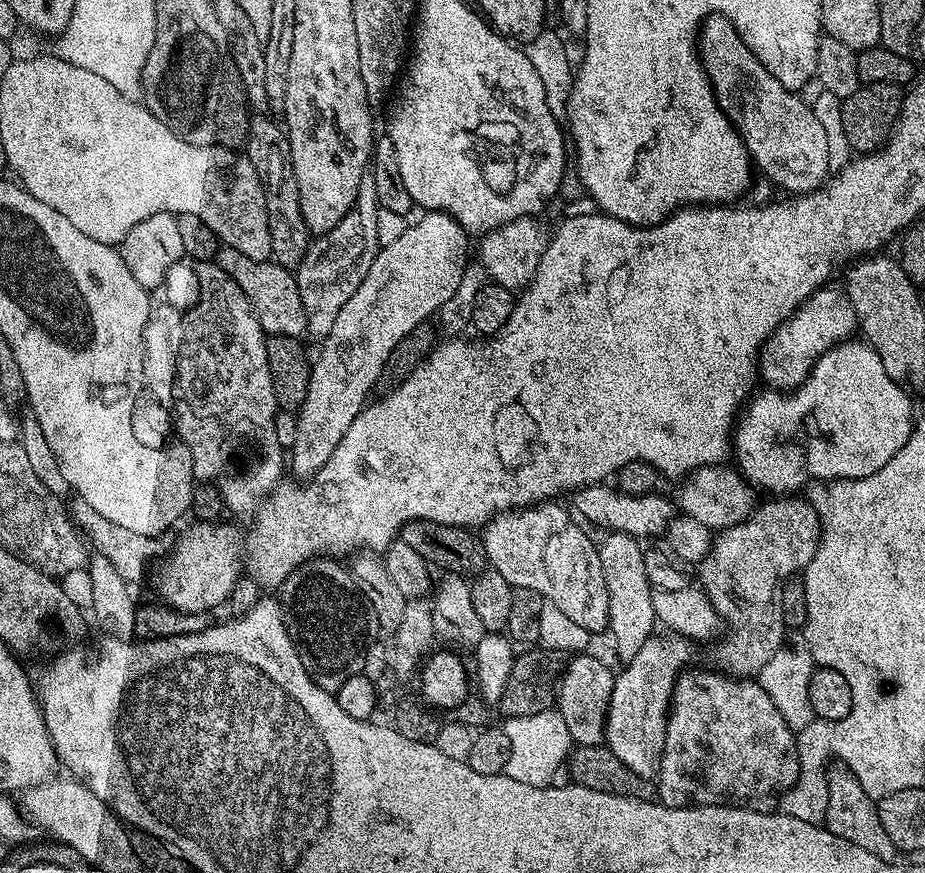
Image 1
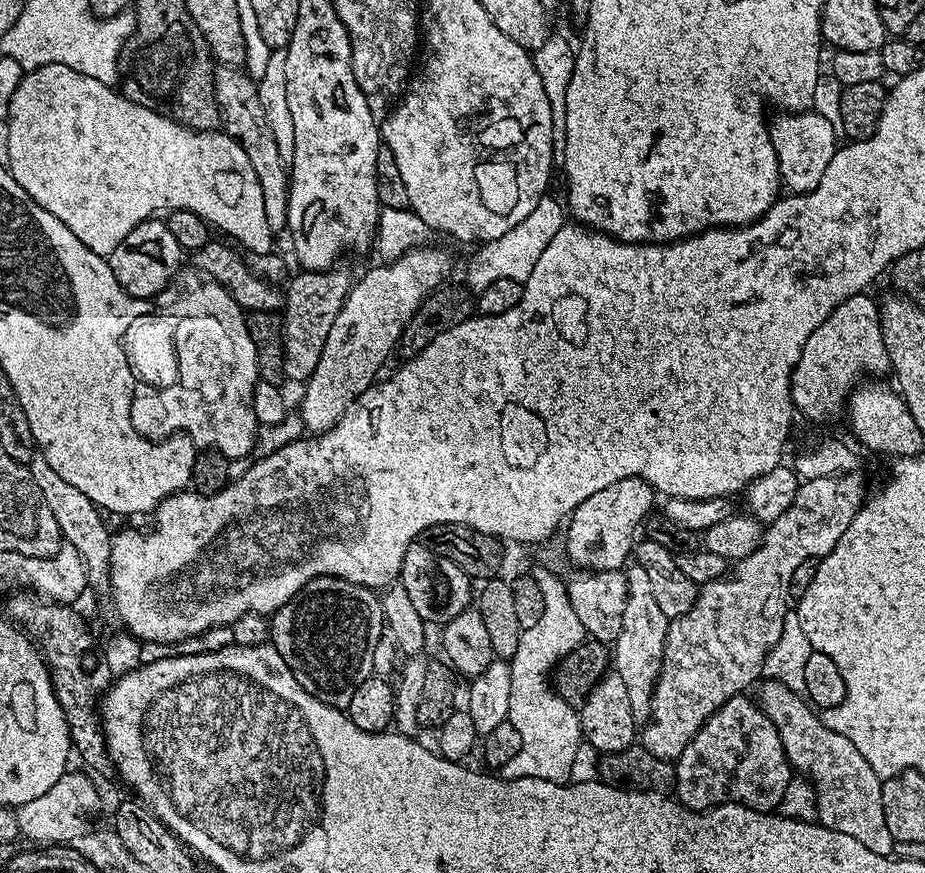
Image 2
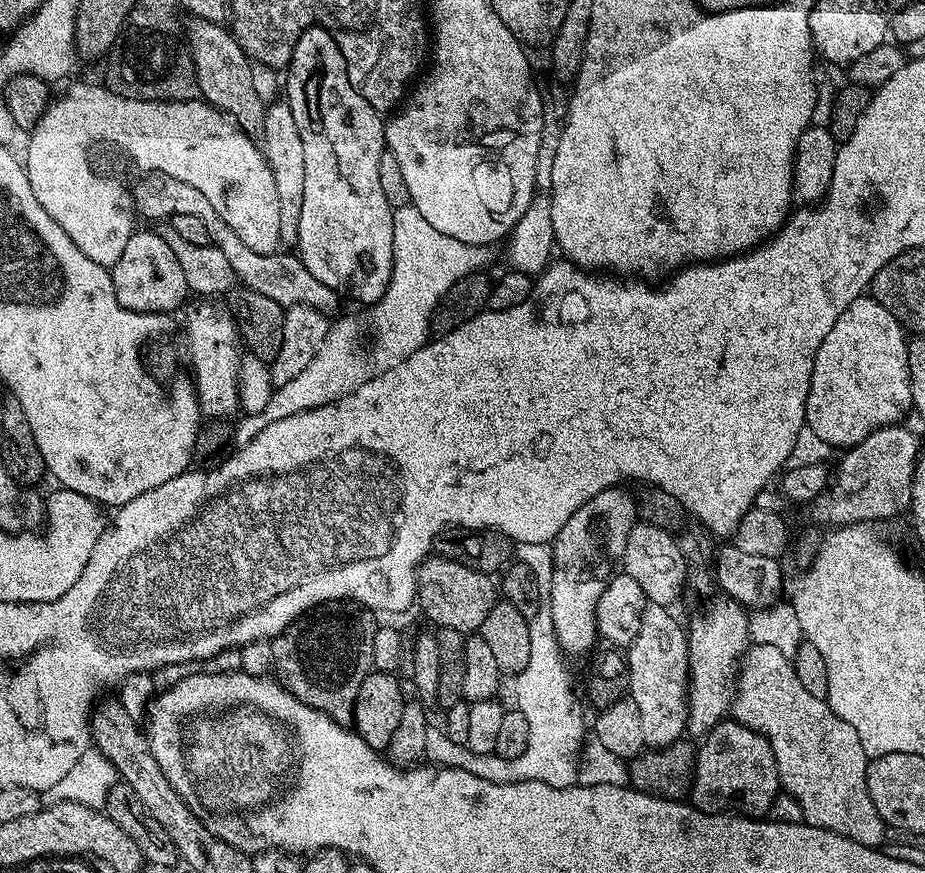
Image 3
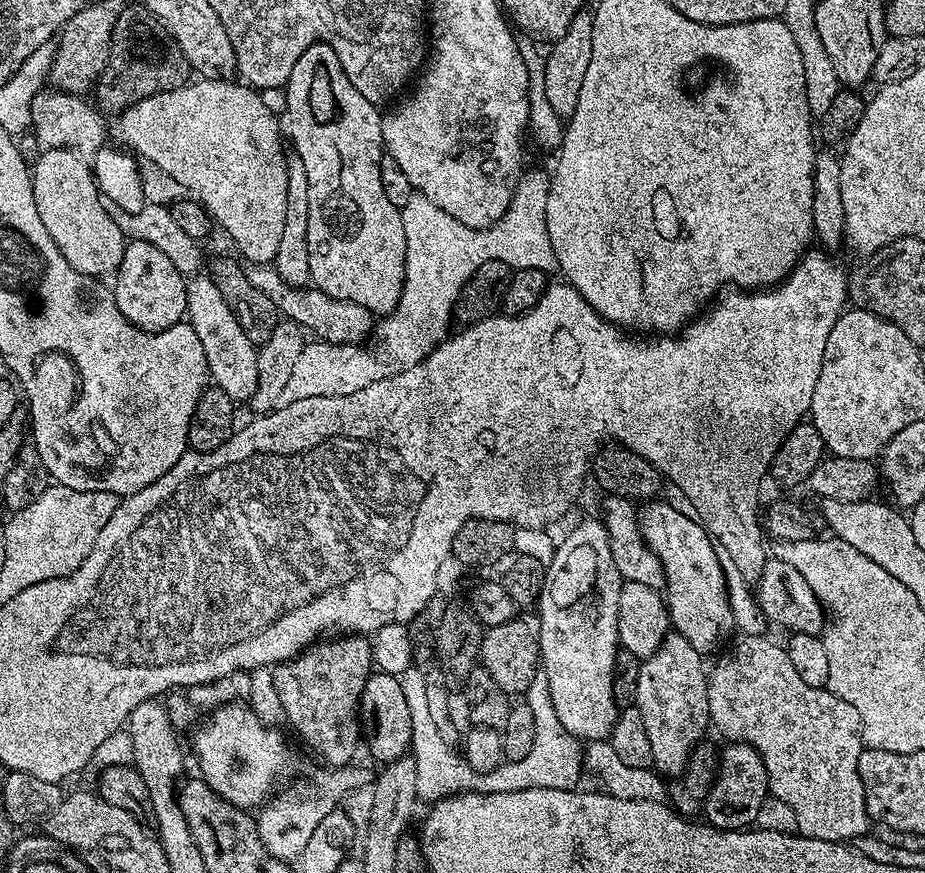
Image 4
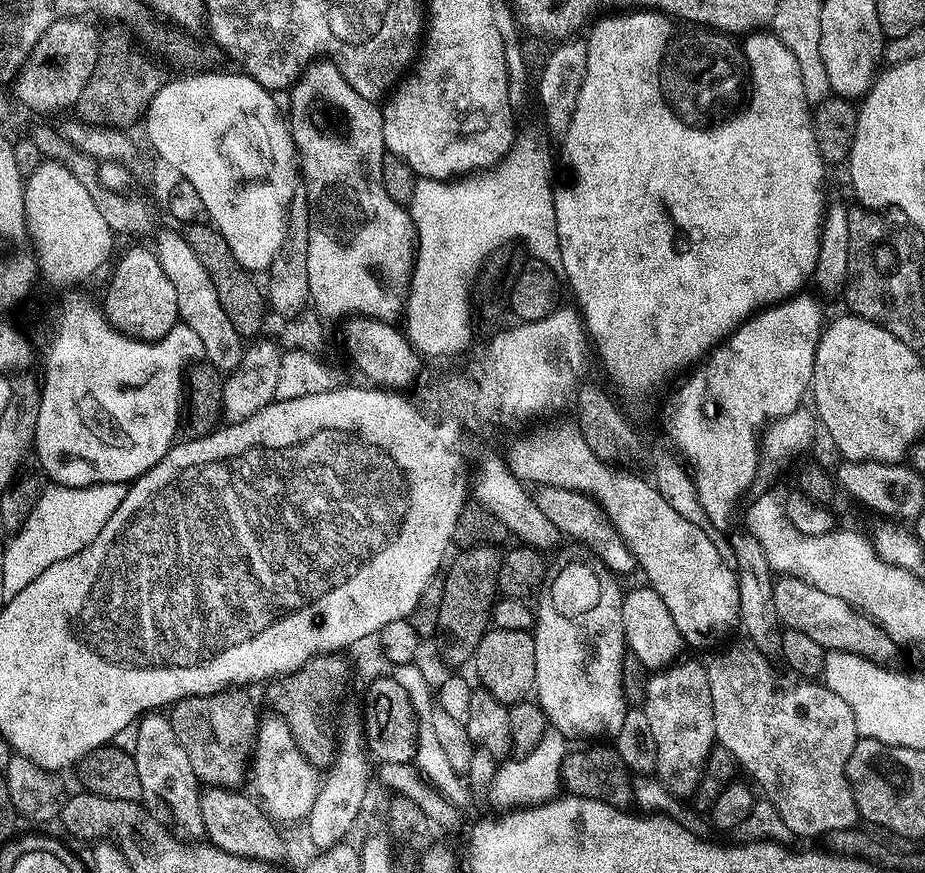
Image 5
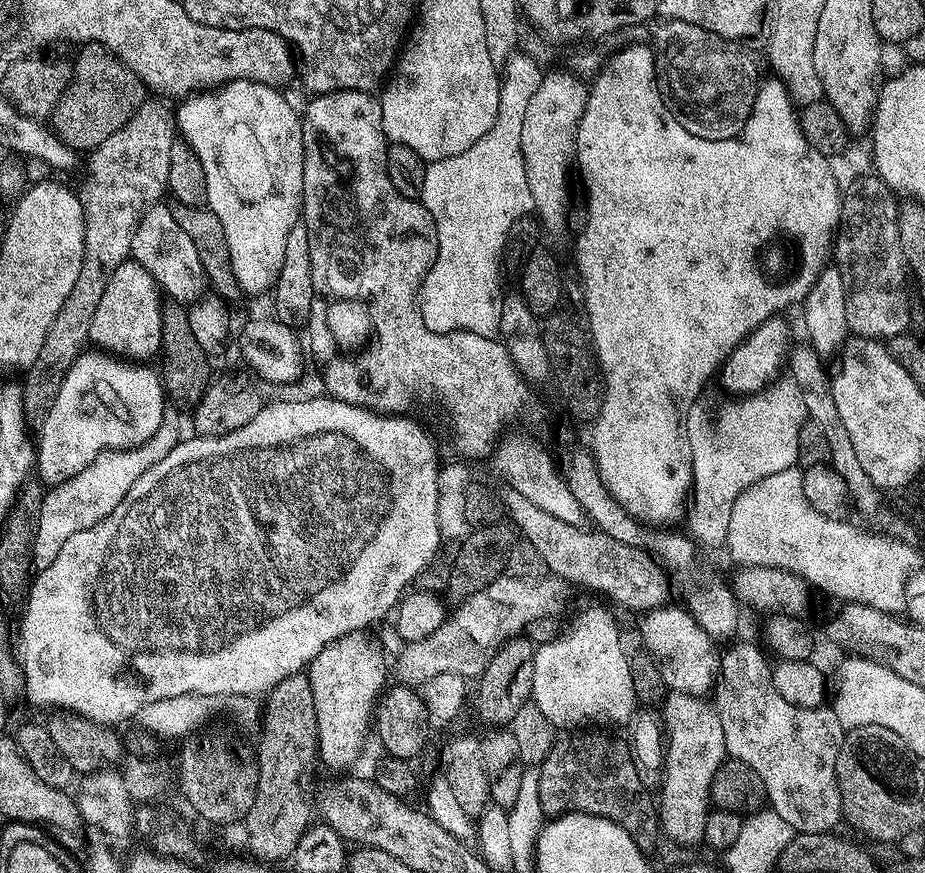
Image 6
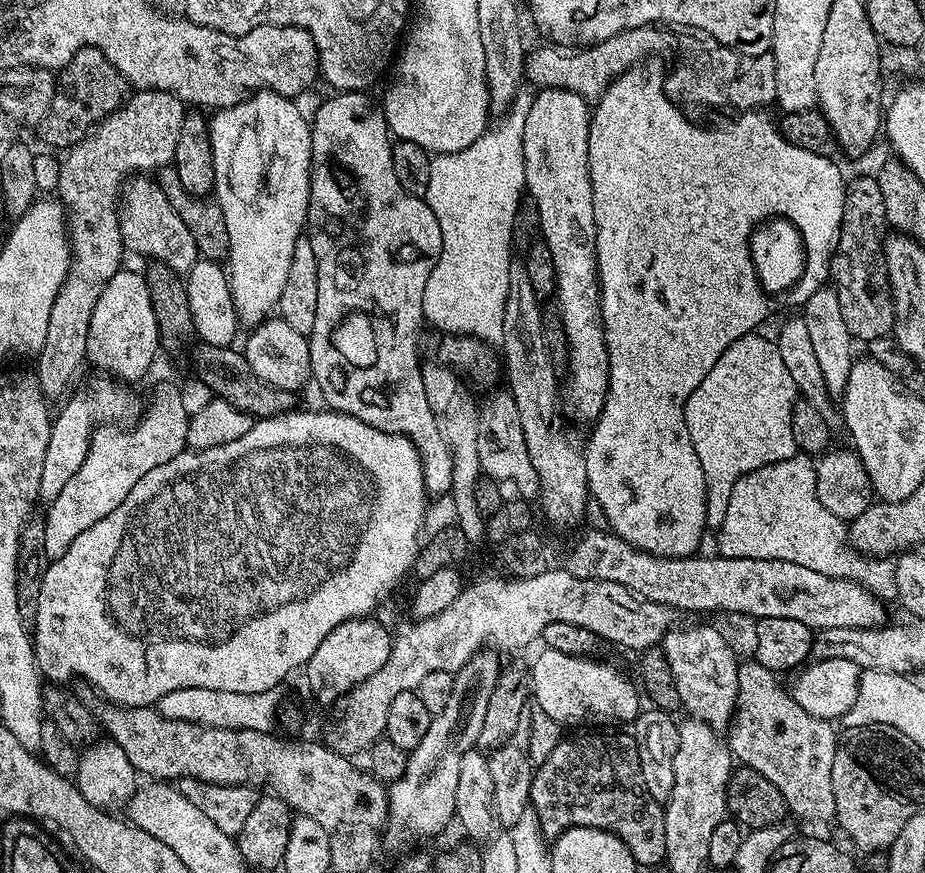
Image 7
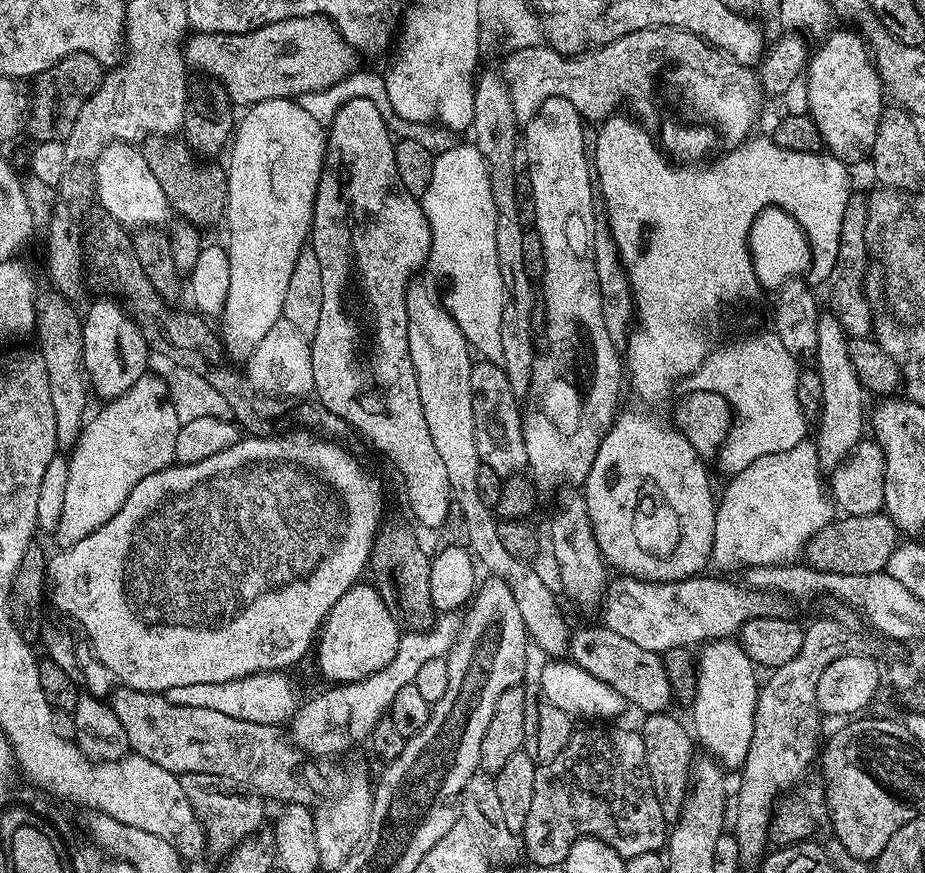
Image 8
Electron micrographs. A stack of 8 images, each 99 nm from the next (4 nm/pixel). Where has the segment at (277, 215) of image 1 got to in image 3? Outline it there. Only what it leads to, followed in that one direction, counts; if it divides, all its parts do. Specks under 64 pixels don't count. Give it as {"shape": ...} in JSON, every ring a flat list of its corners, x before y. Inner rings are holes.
{"shape":[[197,18,189,21,186,24,186,39,196,67,199,95,213,107,219,108,229,120,233,120,240,131,259,133,266,103,258,98,253,87,253,76,250,74,253,61,223,23]]}

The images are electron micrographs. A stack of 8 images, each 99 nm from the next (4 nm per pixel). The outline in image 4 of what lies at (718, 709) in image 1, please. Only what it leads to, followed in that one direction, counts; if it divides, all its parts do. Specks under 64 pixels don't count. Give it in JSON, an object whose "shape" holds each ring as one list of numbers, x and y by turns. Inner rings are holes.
{"shape":[[728,742,719,749,719,764,713,778,709,793,706,794,702,816,714,828,722,828,726,832,747,829,755,825,758,809,770,795,766,768,760,756,748,744]]}

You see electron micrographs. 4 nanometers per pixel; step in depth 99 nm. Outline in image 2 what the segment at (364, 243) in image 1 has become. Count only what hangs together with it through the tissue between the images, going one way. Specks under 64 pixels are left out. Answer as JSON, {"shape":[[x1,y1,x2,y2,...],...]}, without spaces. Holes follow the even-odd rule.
{"shape":[[325,270,323,272,297,271,292,281,287,281,288,288,284,292,282,305,282,319,284,321,284,375,290,381,307,381,310,374,314,374,314,366,318,366,318,358,322,358,322,346,326,346,326,338,330,334,330,326,334,326,334,318,338,318,338,310,342,310,344,299,348,296,348,289,352,287,353,277,344,272]]}

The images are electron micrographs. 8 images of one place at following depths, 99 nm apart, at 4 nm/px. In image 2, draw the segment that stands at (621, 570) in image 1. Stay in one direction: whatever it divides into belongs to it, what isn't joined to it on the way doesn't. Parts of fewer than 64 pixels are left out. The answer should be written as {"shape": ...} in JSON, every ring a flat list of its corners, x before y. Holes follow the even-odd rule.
{"shape":[[635,562,629,563,626,577,628,597,626,610,622,610,622,630,614,642,614,670,622,678,622,682,626,682,626,691,630,693,630,706,637,721,644,722,649,719,652,689,656,686,656,679,660,677,669,618,658,607,654,590,650,586,650,577,643,566]]}

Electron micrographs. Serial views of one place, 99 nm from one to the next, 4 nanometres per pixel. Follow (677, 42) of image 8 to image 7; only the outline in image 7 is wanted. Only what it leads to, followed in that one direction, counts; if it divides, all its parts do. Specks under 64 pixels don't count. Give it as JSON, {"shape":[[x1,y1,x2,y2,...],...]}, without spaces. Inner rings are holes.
{"shape":[[647,24,641,28,631,28,622,34,614,34,614,38,606,38,600,44,589,44,578,48,562,48,558,44,551,42,545,43,545,48,536,48,527,53,524,57,523,75,526,77,529,85,541,88,565,88,574,94,578,94,582,99,595,102,599,100,609,86,616,81,617,73,625,64,630,64,636,56,644,56,647,52,652,52,653,49,665,46,665,36,659,33,659,27]]}

